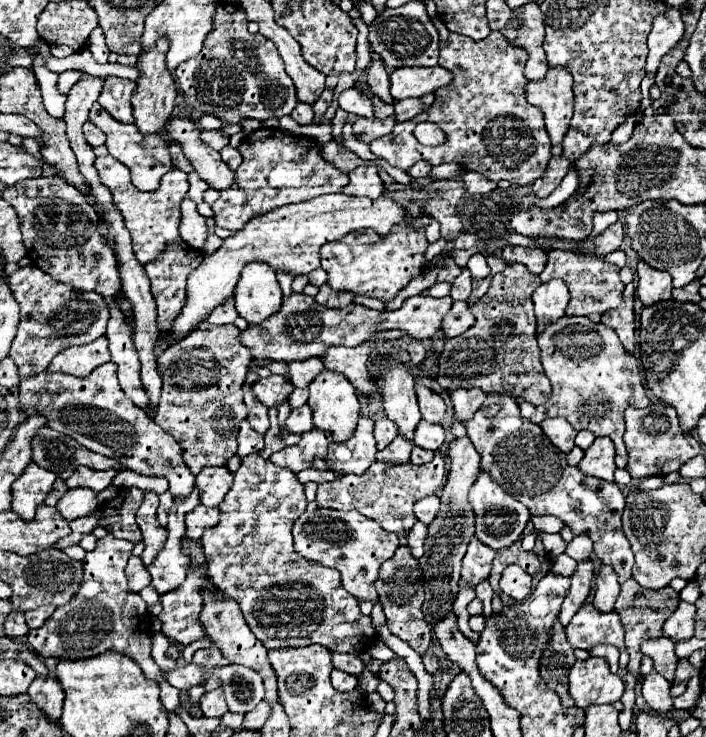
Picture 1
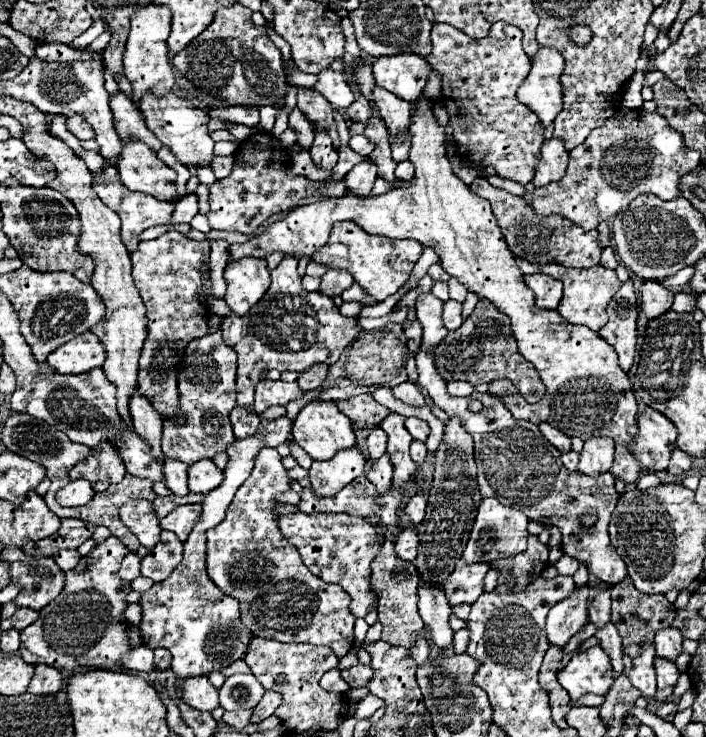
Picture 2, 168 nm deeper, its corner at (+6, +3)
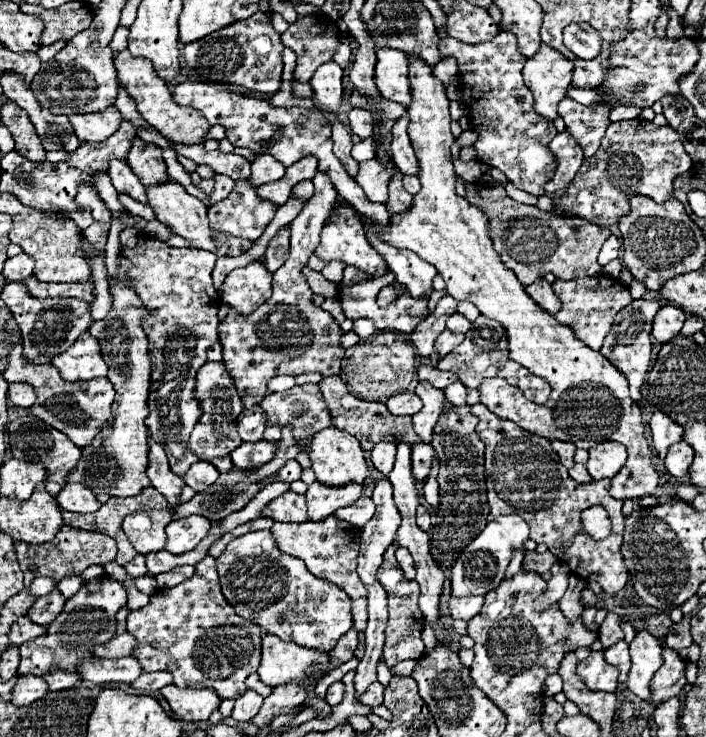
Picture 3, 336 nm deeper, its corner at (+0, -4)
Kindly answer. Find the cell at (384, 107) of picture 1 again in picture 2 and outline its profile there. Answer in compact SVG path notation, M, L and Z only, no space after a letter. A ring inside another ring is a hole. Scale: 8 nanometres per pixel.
M359 96L359 98L347 108L347 116L349 116L353 122L367 122L367 120L369 120L369 112L371 112L369 102L367 102L363 96Z

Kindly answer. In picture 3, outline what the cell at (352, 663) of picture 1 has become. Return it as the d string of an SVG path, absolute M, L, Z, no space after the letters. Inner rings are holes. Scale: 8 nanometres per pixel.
M375 681L375 683L371 683L371 687L367 687L367 691L359 697L359 701L365 703L365 705L369 705L369 707L381 705L381 703L383 703L383 689L385 689L385 687L383 687L379 681Z

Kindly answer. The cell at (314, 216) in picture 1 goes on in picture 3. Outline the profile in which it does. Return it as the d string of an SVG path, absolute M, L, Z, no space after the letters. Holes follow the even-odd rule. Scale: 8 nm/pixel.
M407 55L407 57L411 61L409 65L411 65L411 97L413 97L413 103L407 109L409 119L411 119L409 139L413 143L413 149L415 149L415 155L419 161L421 191L417 195L413 195L411 211L405 211L403 215L391 215L387 225L377 225L375 221L361 217L365 227L375 229L385 243L389 243L397 249L411 249L421 259L431 263L443 275L443 279L447 283L447 293L451 297L455 297L457 301L471 301L485 317L499 321L507 329L511 359L521 363L523 367L527 367L533 375L541 375L551 385L549 401L543 407L534 408L534 403L529 401L518 388L509 385L505 379L487 378L479 385L479 393L481 393L481 403L487 405L489 411L493 411L501 419L515 421L525 431L547 437L551 441L553 439L569 441L575 447L583 447L583 449L589 449L603 441L623 443L629 451L629 457L627 457L627 463L623 465L623 471L619 471L619 475L615 475L611 479L611 495L615 499L639 499L639 497L651 495L655 491L655 487L659 485L659 473L655 471L655 465L651 461L649 443L645 439L645 431L643 431L643 423L641 423L641 409L629 395L625 375L615 365L611 365L611 361L607 361L601 355L601 351L593 351L577 335L573 335L571 327L557 323L551 313L543 311L543 307L539 307L525 293L525 287L519 283L519 279L515 279L515 273L505 267L505 263L499 259L499 253L493 251L487 215L483 215L483 211L479 211L479 207L471 207L471 203L467 203L465 197L455 193L457 173L455 173L453 161L451 161L451 145L455 143L455 137L449 129L451 117L449 117L449 99L445 95L445 87L441 85L441 81L437 81L431 75L429 65L425 65L421 59L417 59L413 55Z

